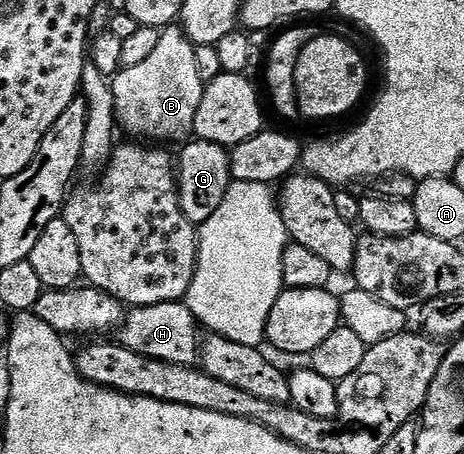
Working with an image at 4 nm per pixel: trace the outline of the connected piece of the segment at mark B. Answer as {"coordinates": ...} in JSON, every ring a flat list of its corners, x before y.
{"coordinates":[[170,25,161,31,159,45,147,58,139,65,127,67,112,76,113,96,115,97,115,113,117,121,122,132,126,136,132,137,137,141,157,141,153,139,162,139,169,143,172,139,184,140,193,135,193,126,195,125,195,113,199,113,199,101,203,101,205,84,199,77,199,69,195,65,195,53,197,48,193,42,185,36,185,32,180,26]]}

